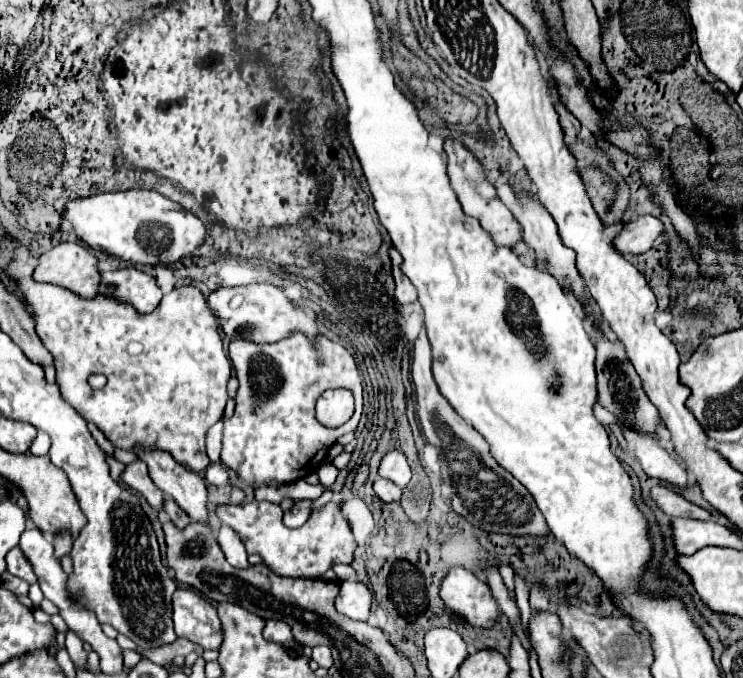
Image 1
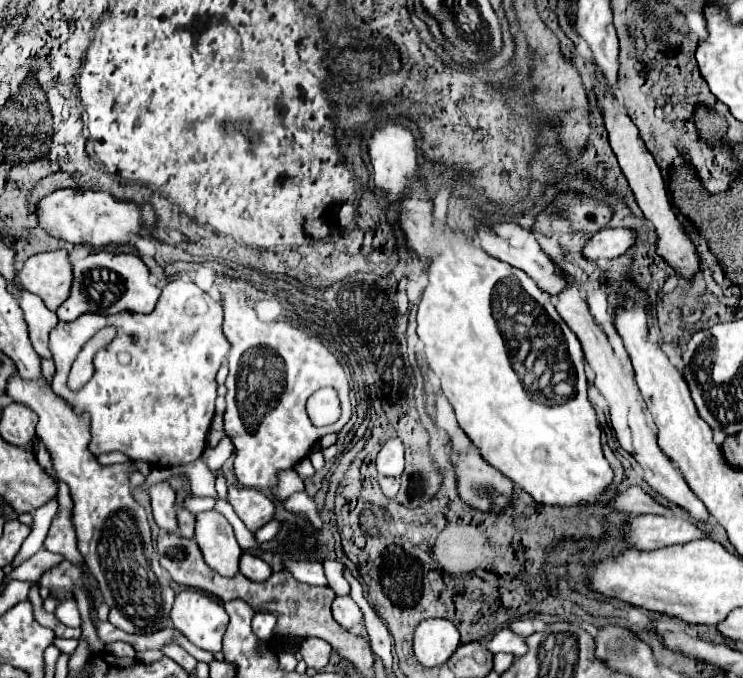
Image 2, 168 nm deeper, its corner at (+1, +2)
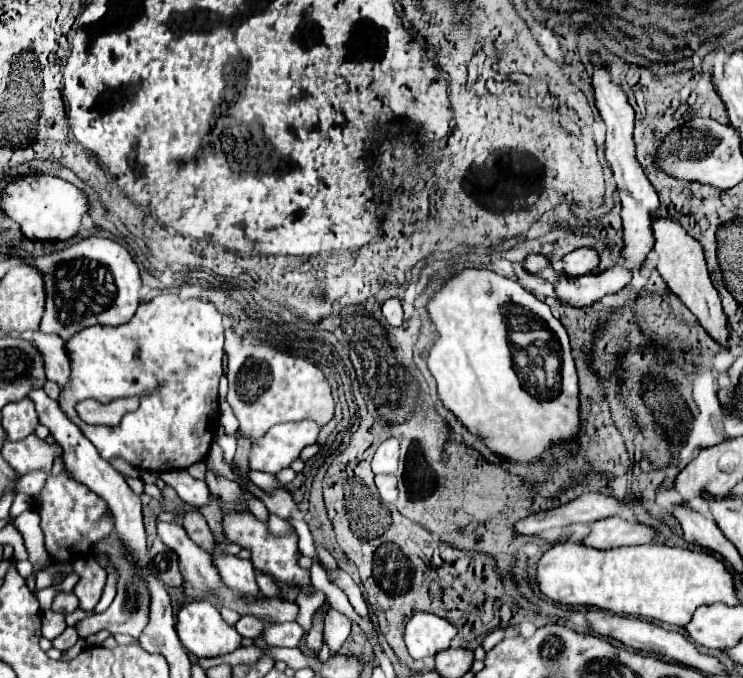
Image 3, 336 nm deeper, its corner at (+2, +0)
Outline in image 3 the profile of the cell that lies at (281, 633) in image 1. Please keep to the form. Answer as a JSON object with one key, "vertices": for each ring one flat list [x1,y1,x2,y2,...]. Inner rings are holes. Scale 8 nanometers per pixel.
{"vertices":[[242,616,242,618,238,620,238,624,236,624,236,630,238,630,238,634,240,634,242,638,256,638,256,636,262,634,264,624,262,624,262,620,258,620,256,616]]}

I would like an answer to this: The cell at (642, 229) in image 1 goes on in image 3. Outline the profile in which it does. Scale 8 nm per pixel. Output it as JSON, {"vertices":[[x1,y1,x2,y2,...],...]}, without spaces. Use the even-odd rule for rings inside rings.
{"vertices":[[582,246,562,258,562,270,570,276,592,274,592,270,598,268,598,264,600,264,600,256,590,246]]}

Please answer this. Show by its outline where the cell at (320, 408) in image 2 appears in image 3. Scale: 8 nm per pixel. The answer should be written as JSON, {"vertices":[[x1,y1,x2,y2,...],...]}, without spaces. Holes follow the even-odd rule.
{"vertices":[[310,418,276,424,262,440,252,446,248,464,252,470,278,474,282,468,288,468,294,460,298,460,306,446,316,444,318,434,320,426]]}

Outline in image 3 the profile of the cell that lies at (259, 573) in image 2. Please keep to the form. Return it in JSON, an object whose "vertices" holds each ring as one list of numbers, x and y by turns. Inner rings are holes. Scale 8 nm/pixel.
{"vertices":[[256,574,256,584,258,584,258,588,260,588,260,592,262,592,264,596,268,596,268,598,280,596,280,590,278,590,278,586,274,584,274,580,272,580,270,576,266,576,266,574]]}

